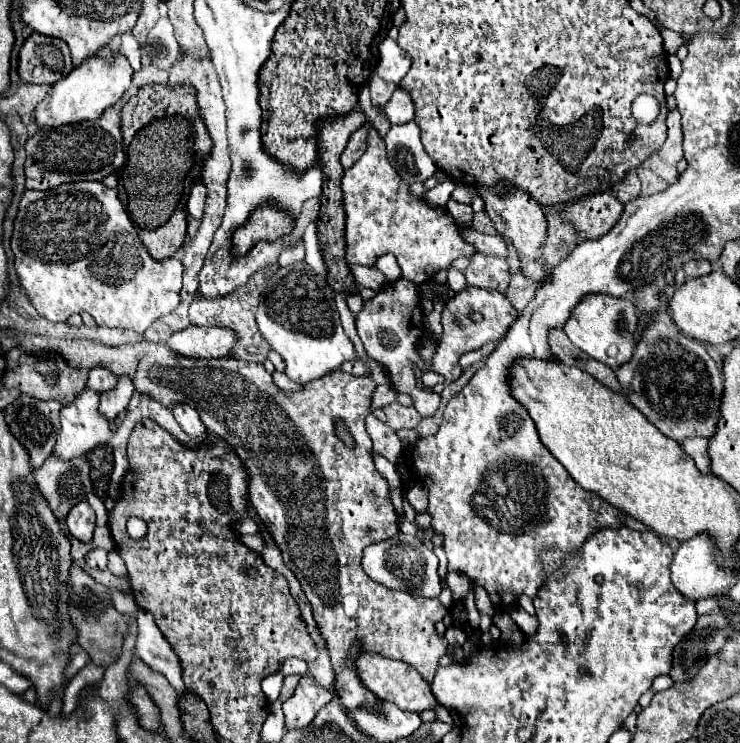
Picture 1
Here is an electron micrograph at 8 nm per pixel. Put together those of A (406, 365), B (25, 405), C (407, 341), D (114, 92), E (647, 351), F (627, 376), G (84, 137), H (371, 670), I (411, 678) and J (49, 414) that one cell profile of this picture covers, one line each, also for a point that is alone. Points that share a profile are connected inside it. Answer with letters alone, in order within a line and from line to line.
A C
B J
D
E F
G
H I

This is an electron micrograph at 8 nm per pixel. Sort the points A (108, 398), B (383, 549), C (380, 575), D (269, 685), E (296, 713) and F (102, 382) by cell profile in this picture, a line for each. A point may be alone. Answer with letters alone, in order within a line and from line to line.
A
B C
D
E
F

